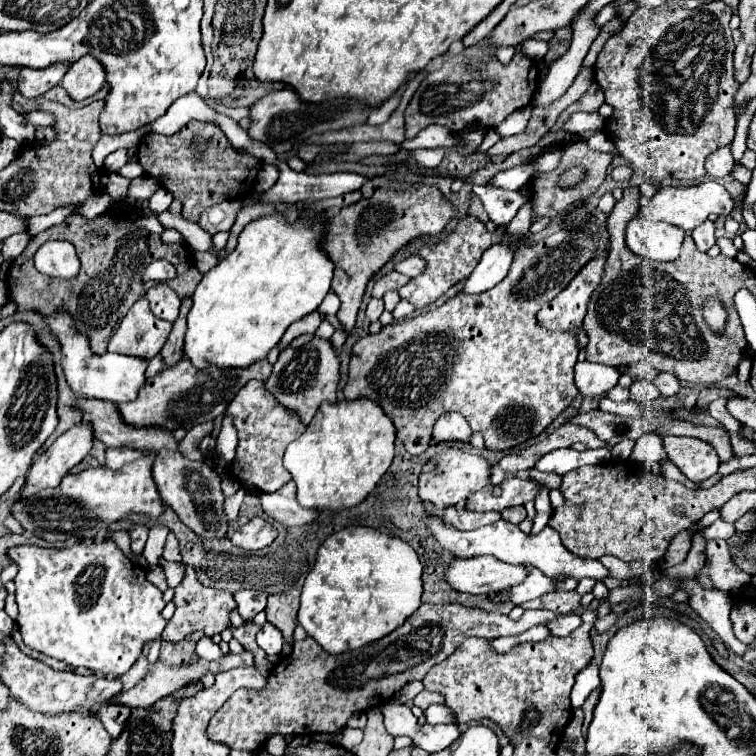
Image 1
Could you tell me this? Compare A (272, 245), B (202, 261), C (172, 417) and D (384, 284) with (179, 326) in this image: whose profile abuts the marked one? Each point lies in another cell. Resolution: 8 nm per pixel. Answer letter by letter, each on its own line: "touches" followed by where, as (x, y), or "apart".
A: touches (186, 326)
B: apart
C: touches (176, 363)
D: apart

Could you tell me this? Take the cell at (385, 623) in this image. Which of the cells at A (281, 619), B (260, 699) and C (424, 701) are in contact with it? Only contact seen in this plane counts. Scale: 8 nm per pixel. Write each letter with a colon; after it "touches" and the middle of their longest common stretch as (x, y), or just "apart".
A: touches (299, 604)
B: touches (366, 643)
C: apart

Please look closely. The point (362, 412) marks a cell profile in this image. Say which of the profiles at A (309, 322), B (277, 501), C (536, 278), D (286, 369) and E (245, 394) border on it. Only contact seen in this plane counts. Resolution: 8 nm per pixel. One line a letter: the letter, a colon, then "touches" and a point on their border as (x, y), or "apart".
A: apart
B: touches (298, 499)
C: touches (381, 407)
D: touches (319, 407)
E: touches (285, 450)

